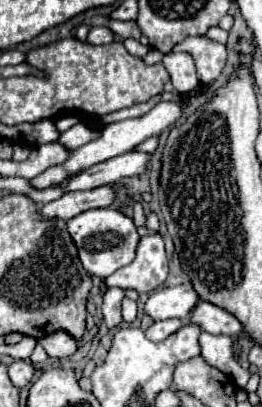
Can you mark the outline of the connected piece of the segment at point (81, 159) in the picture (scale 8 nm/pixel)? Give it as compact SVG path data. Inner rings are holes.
M161 101L157 107L153 107L147 115L143 117L137 117L137 119L125 119L125 121L119 121L119 123L109 123L109 125L103 125L101 129L101 135L73 151L69 151L69 159L61 165L53 165L49 169L45 169L41 175L37 175L35 179L31 179L31 187L35 189L49 189L49 187L55 187L55 185L61 185L63 181L67 181L69 177L77 175L79 171L85 171L89 169L91 165L97 165L101 161L107 161L111 157L117 157L117 155L123 155L123 153L129 153L133 151L137 145L141 145L145 139L149 137L159 137L165 129L173 127L173 123L177 123L179 119L183 117L183 103L179 101Z

